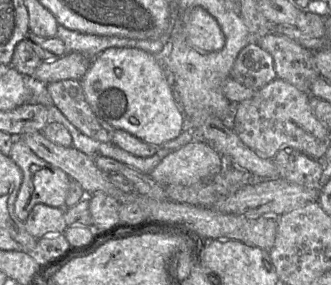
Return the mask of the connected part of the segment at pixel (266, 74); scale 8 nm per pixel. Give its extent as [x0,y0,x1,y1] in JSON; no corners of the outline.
[230,41,277,91]

